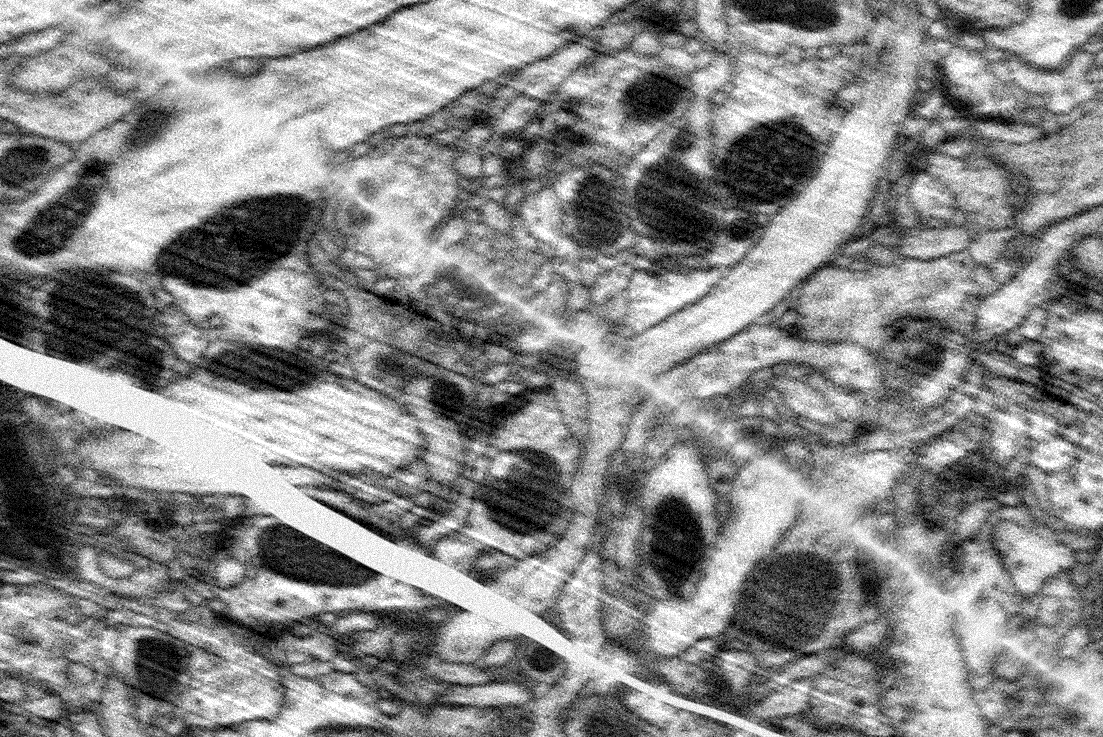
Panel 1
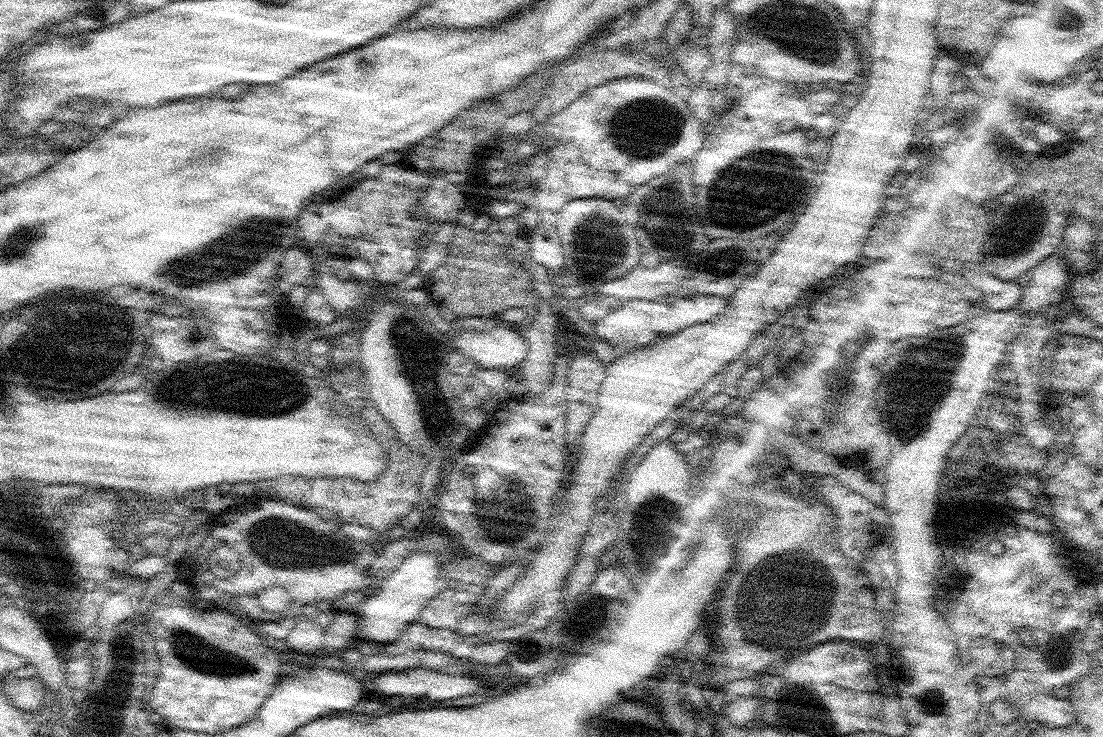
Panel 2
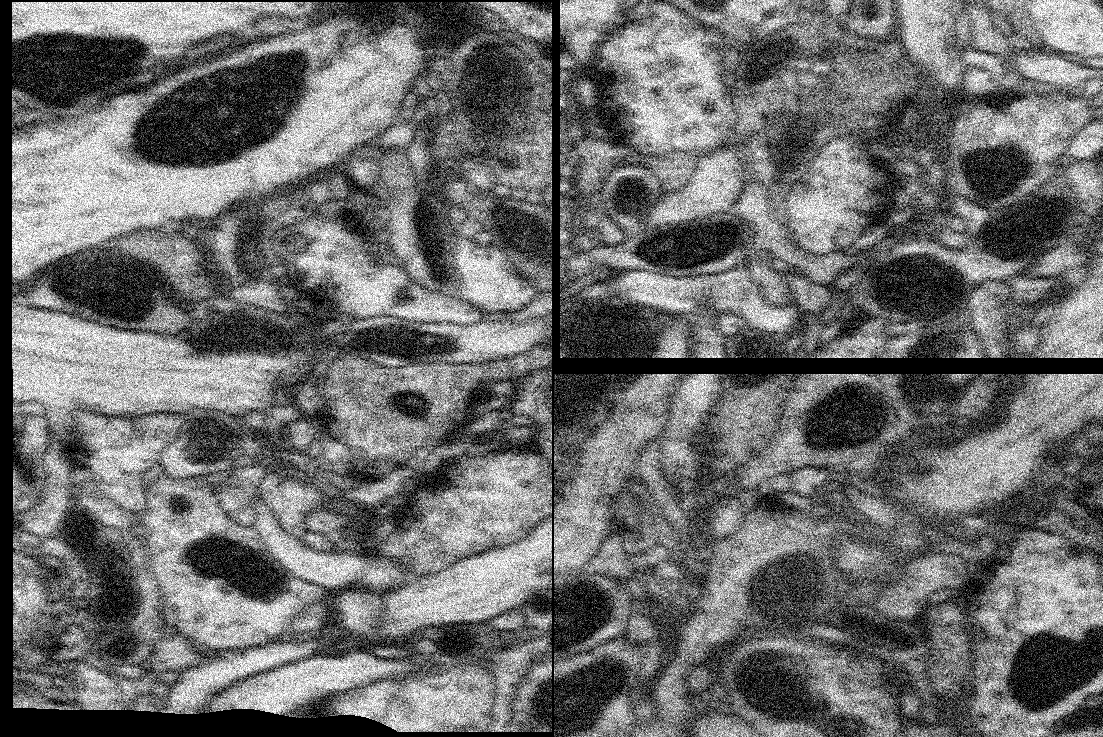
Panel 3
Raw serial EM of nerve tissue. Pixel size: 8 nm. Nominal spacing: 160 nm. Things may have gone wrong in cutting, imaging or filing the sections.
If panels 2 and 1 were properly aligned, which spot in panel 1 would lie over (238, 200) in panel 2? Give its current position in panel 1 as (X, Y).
(255, 189)

